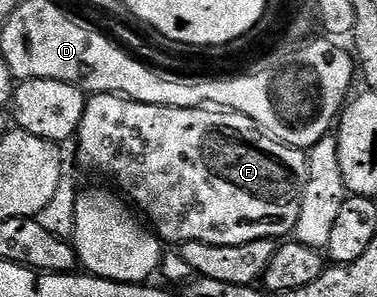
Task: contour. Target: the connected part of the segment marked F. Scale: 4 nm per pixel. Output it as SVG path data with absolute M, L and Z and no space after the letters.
M96 92L87 96L85 114L81 118L81 126L77 133L78 140L80 166L88 168L91 172L96 172L99 176L108 176L109 179L115 180L116 186L114 185L114 187L142 213L146 223L150 225L164 245L182 246L189 242L205 242L213 246L241 246L245 242L290 237L297 226L297 214L301 214L301 198L305 194L305 186L307 185L307 152L298 148L291 148L289 145L281 143L280 140L274 140L266 132L261 131L248 116L242 116L240 112L212 110L208 107L153 106L145 102L128 100L125 96Z

